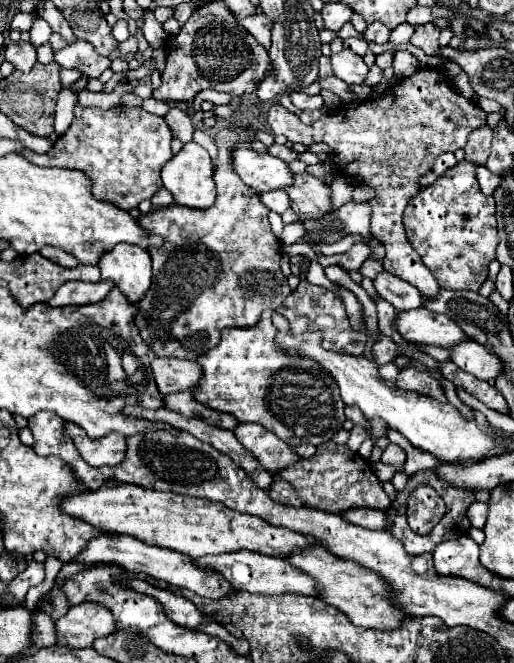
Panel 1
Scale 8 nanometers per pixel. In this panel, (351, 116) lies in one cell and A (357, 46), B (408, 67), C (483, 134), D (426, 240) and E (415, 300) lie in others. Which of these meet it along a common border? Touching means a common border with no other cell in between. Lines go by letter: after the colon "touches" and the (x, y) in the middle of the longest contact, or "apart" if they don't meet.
A: apart
B: touches (410, 75)
C: touches (470, 133)
D: touches (411, 244)
E: touches (405, 281)

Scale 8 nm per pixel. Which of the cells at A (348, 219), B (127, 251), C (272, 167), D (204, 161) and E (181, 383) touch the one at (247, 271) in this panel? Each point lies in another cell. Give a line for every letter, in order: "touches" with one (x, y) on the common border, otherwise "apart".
A: apart
B: touches (151, 278)
C: touches (237, 172)
D: touches (200, 207)
E: touches (177, 358)

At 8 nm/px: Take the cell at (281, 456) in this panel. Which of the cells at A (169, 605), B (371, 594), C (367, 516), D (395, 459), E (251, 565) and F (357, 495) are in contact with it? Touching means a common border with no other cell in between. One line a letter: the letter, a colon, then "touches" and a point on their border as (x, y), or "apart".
A: apart
B: apart
C: apart
D: apart
E: apart
F: touches (288, 465)

